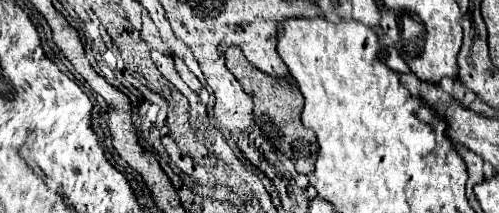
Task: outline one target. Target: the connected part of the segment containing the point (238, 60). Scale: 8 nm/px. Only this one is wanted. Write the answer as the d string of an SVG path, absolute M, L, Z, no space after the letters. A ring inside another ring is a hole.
M230 46L226 50L226 66L228 70L236 76L236 80L242 84L242 88L254 98L254 120L258 128L262 130L264 138L286 158L290 158L300 174L312 174L314 172L314 162L318 156L318 142L312 130L308 130L300 122L300 112L304 108L304 96L300 94L298 86L292 84L288 78L274 78L252 64L242 56L240 48Z

